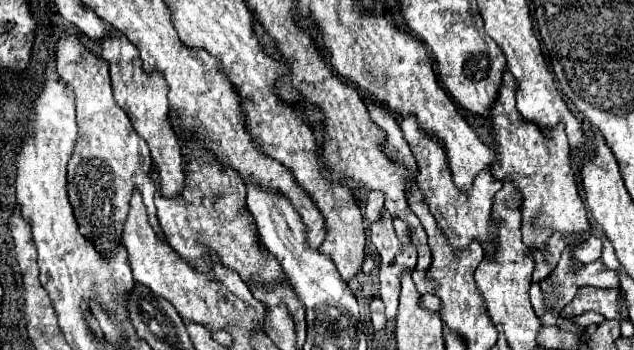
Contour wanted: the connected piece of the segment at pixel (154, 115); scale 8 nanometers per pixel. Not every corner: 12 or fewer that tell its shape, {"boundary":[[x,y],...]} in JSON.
{"boundary":[[128,39],[102,45],[116,103],[148,143],[166,199],[184,191],[168,87]]}

